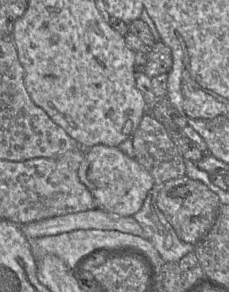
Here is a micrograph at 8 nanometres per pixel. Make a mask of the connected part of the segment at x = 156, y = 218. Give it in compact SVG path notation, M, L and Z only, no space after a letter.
M154 186L143 202L141 209L133 215L163 261L178 263L180 259L194 251L195 245L181 241L173 227L157 206L158 187Z

